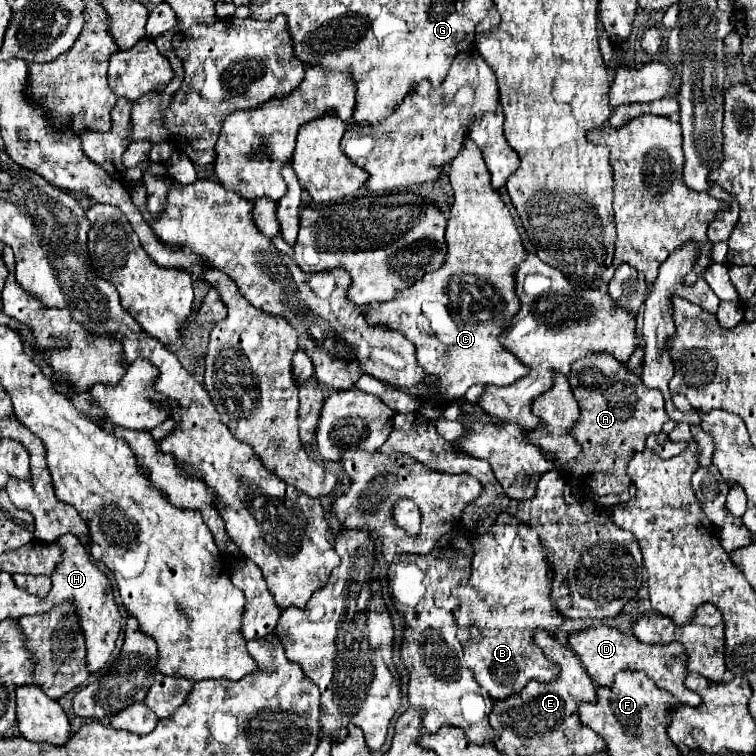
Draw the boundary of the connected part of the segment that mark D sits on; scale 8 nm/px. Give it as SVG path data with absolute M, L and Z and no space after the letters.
M596 625L596 627L588 627L584 631L570 633L568 645L580 655L584 669L588 671L588 675L598 685L612 685L614 675L618 671L630 667L630 669L644 671L648 677L652 677L656 681L658 687L670 691L680 703L686 703L686 705L698 705L700 703L700 697L696 697L696 693L692 693L684 687L684 677L686 677L684 663L686 663L686 659L684 659L684 649L680 643L644 645L634 635L626 635L614 627Z

